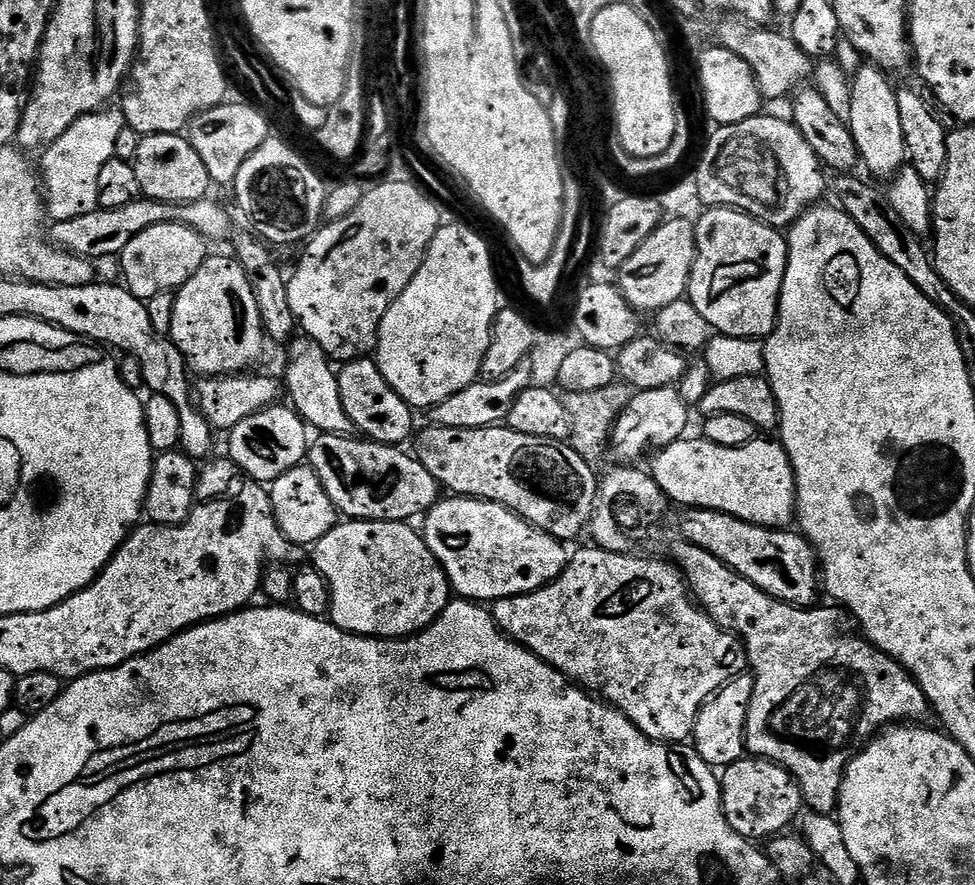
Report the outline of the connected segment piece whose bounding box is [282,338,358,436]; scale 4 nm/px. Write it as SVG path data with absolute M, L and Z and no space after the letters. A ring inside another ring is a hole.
M296 338L291 341L291 348L293 360L288 364L288 373L282 376L286 396L288 394L292 399L289 400L291 407L296 409L309 429L317 433L325 436L356 436L357 426L342 406L340 377L337 369L333 361L325 356L322 346L318 346L318 342L307 338Z

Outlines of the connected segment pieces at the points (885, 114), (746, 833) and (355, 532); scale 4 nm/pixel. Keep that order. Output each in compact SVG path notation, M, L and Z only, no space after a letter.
M871 62L863 63L859 71L853 75L850 98L850 114L847 116L848 128L854 136L855 145L860 151L860 164L868 167L876 176L890 178L901 168L905 167L908 160L908 147L905 134L902 131L902 118L899 117L896 88L893 87L889 75L883 69Z
M745 758L734 762L723 769L719 782L726 822L730 822L738 834L753 842L764 842L773 836L787 833L800 808L805 807L804 796L796 780L773 760Z
M353 520L337 523L330 534L311 545L311 563L326 578L332 595L331 623L355 636L399 638L411 636L428 628L450 602L450 585L444 567L426 546L423 535L408 522L395 520Z

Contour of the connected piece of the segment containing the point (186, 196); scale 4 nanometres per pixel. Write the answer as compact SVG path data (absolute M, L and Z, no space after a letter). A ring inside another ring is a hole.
M184 134L144 136L134 163L141 193L150 200L167 204L189 204L205 199L209 195L208 188L213 187L202 157L198 155L198 150L194 150L194 146L190 146L188 137Z

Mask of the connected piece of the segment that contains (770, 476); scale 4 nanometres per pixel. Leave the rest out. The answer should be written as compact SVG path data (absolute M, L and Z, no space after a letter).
M690 438L679 439L672 444L666 445L664 448L659 449L659 451L655 453L654 456L656 457L652 460L650 471L652 477L654 477L658 482L658 486L662 486L665 497L667 497L671 503L673 500L674 503L680 504L679 506L683 506L684 508L709 508L715 512L730 514L734 518L745 520L751 524L757 524L763 528L778 528L784 530L791 525L788 523L793 523L796 514L796 476L792 473L792 463L786 454L784 445L777 442L775 439L772 440L757 438L755 440L751 440L750 442L746 442L746 446L718 446L714 442L710 442L709 440L705 440L703 438L697 438L697 440L690 440Z

